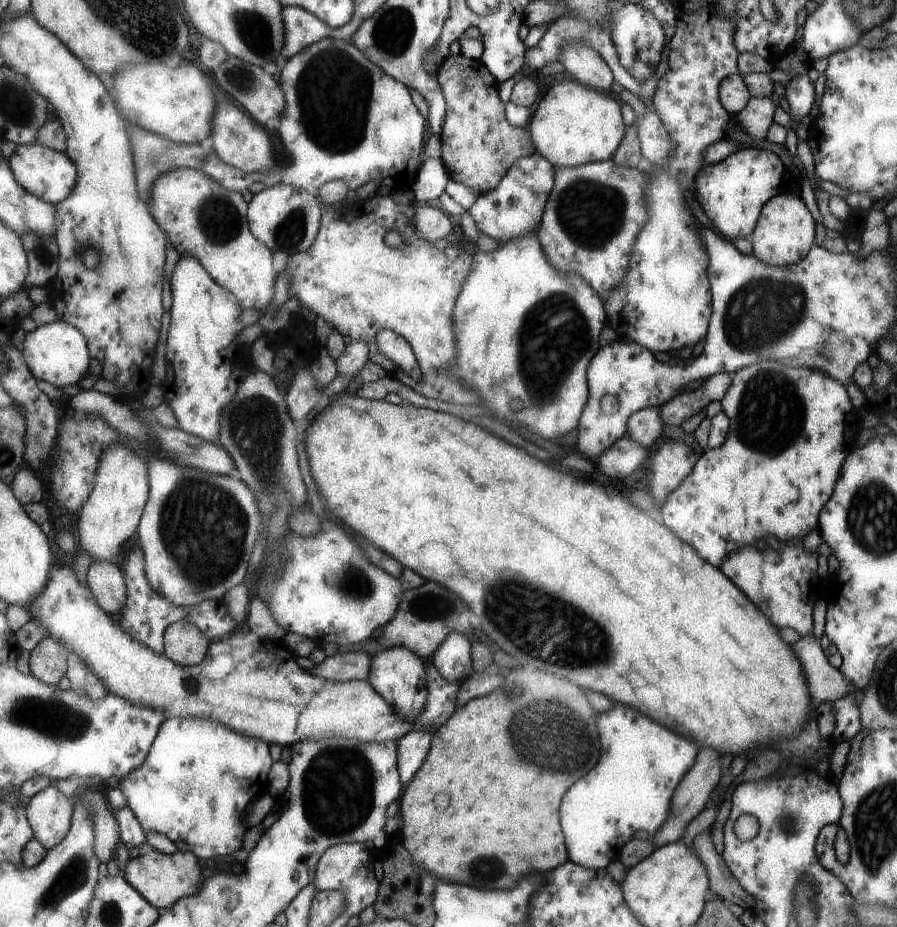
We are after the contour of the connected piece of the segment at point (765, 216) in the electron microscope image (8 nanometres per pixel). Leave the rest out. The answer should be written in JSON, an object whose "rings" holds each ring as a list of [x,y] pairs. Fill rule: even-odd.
{"rings":[[[787,193],[771,197],[761,209],[759,220],[749,234],[752,256],[768,263],[769,266],[792,265],[800,261],[810,249],[813,242],[813,218],[807,212],[805,204],[797,196],[787,196]]]}

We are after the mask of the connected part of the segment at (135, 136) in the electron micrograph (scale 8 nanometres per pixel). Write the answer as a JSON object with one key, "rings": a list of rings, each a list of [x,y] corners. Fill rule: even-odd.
{"rings":[[[131,125],[129,128],[132,146],[134,148],[134,161],[136,162],[137,180],[140,195],[150,202],[150,194],[153,183],[162,177],[164,172],[176,168],[201,169],[209,154],[199,146],[191,143],[176,143],[164,136],[151,132],[139,125]]]}

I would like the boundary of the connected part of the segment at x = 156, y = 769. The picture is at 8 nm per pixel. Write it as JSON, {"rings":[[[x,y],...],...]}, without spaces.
{"rings":[[[173,717],[172,719],[167,719],[161,727],[160,733],[157,735],[156,741],[153,743],[145,762],[138,769],[132,770],[127,776],[121,778],[119,788],[125,793],[128,806],[137,815],[137,818],[141,821],[141,826],[144,826],[147,834],[150,832],[165,834],[177,845],[179,851],[194,852],[205,863],[209,860],[216,860],[219,857],[231,856],[237,850],[243,848],[243,836],[247,832],[247,827],[243,824],[243,814],[245,814],[247,806],[257,796],[261,796],[267,790],[267,778],[273,765],[271,746],[267,742],[263,742],[263,740],[239,734],[239,732],[235,732],[235,730],[223,726],[223,724],[217,724],[217,722],[213,722],[211,719],[197,720],[197,718]]]}

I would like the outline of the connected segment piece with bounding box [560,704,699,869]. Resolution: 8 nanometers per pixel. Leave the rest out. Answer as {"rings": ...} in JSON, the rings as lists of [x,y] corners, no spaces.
{"rings":[[[617,704],[613,710],[599,714],[597,726],[601,726],[601,746],[605,746],[605,754],[601,762],[589,770],[589,774],[581,776],[581,782],[565,794],[565,802],[561,802],[560,827],[565,830],[564,842],[569,842],[569,860],[588,869],[605,869],[617,858],[620,848],[632,841],[634,832],[643,830],[652,836],[667,821],[672,794],[699,752],[699,746],[693,741],[669,732],[627,706]]]}

